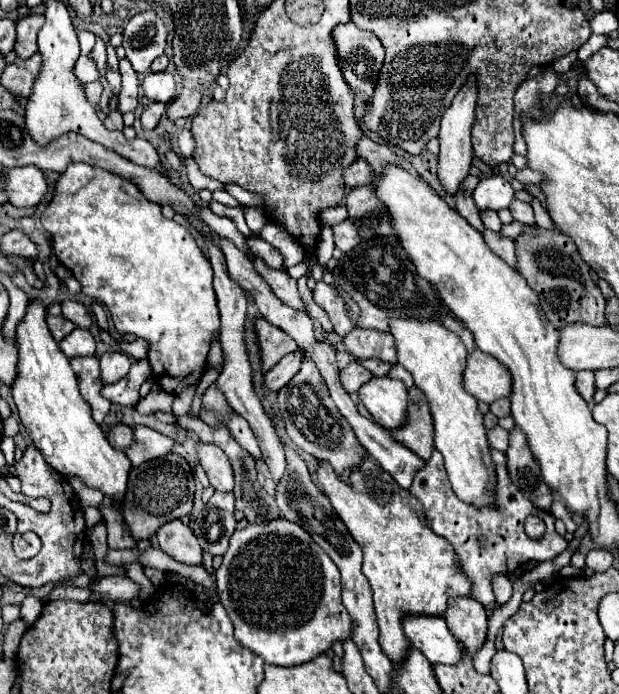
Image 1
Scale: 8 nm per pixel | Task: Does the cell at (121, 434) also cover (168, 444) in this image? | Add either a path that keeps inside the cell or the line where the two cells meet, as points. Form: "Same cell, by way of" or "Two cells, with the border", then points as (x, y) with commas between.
Two cells, with the border (126, 453), (127, 450), (133, 445), (133, 442), (135, 442), (133, 427)

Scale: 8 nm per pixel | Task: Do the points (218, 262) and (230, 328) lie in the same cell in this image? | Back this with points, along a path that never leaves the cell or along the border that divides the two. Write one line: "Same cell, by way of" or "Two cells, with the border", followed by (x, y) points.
Same cell, by way of (231, 295)

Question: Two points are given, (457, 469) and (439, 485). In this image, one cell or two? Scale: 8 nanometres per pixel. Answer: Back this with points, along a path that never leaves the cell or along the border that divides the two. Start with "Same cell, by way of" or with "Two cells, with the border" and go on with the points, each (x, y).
Two cells, with the border (435, 448), (443, 455), (448, 479), (458, 499), (476, 507), (493, 505), (495, 503), (497, 477), (494, 462), (490, 457), (491, 449)

